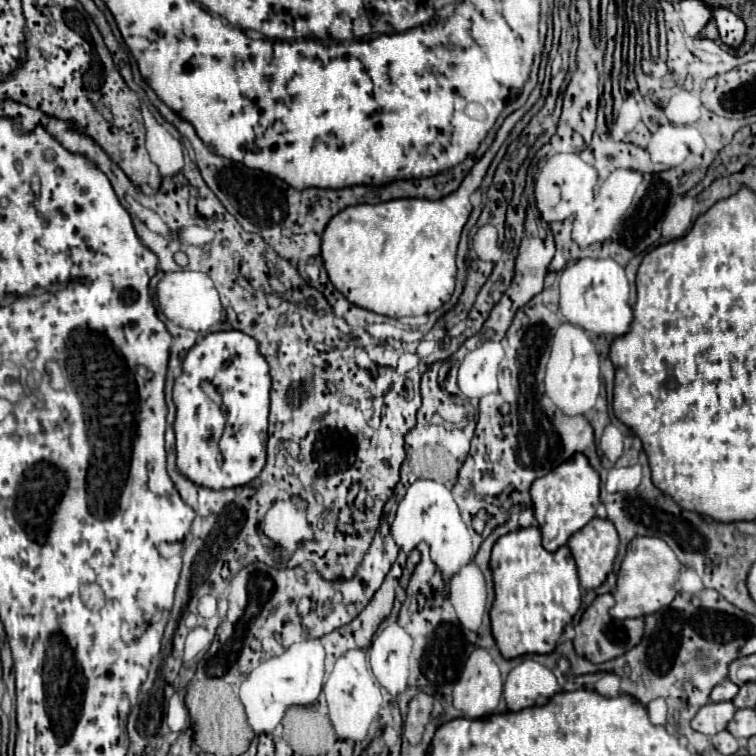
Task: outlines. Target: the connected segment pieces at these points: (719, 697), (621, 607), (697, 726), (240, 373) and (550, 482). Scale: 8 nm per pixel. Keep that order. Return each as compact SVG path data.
M725 679L711 691L711 701L733 701L737 691L739 687L731 679Z
M637 537L629 543L627 555L621 563L619 575L617 575L617 589L613 593L615 607L609 611L613 619L629 619L629 617L645 617L651 615L663 607L667 607L677 591L673 589L673 583L679 577L681 563L673 549L657 537Z
M707 703L705 707L701 707L697 711L697 715L691 721L691 727L699 733L713 737L715 733L719 733L727 727L727 723L733 719L735 711L737 709L733 707L733 703Z
M241 331L209 333L193 345L183 361L183 373L175 379L173 403L177 417L173 423L177 435L177 469L185 479L205 489L231 489L251 483L265 467L267 447L267 415L269 415L271 375L265 357L259 353L257 341Z
M581 453L573 455L573 459L567 459L565 463L555 467L549 475L533 483L531 487L533 511L543 533L543 547L547 551L557 551L559 547L563 547L575 531L585 527L595 517L599 507L599 485L601 485L599 473Z

